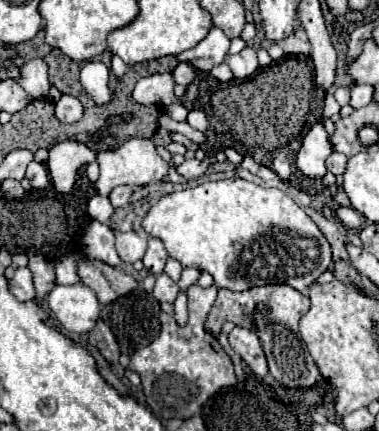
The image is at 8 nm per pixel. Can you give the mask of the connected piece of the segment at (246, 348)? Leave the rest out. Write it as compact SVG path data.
M234 328L228 334L228 342L232 346L232 350L236 354L240 354L240 358L248 364L248 368L258 376L264 378L268 374L268 364L266 364L266 356L262 350L262 344L258 340L258 336L254 332L250 332L248 328Z

